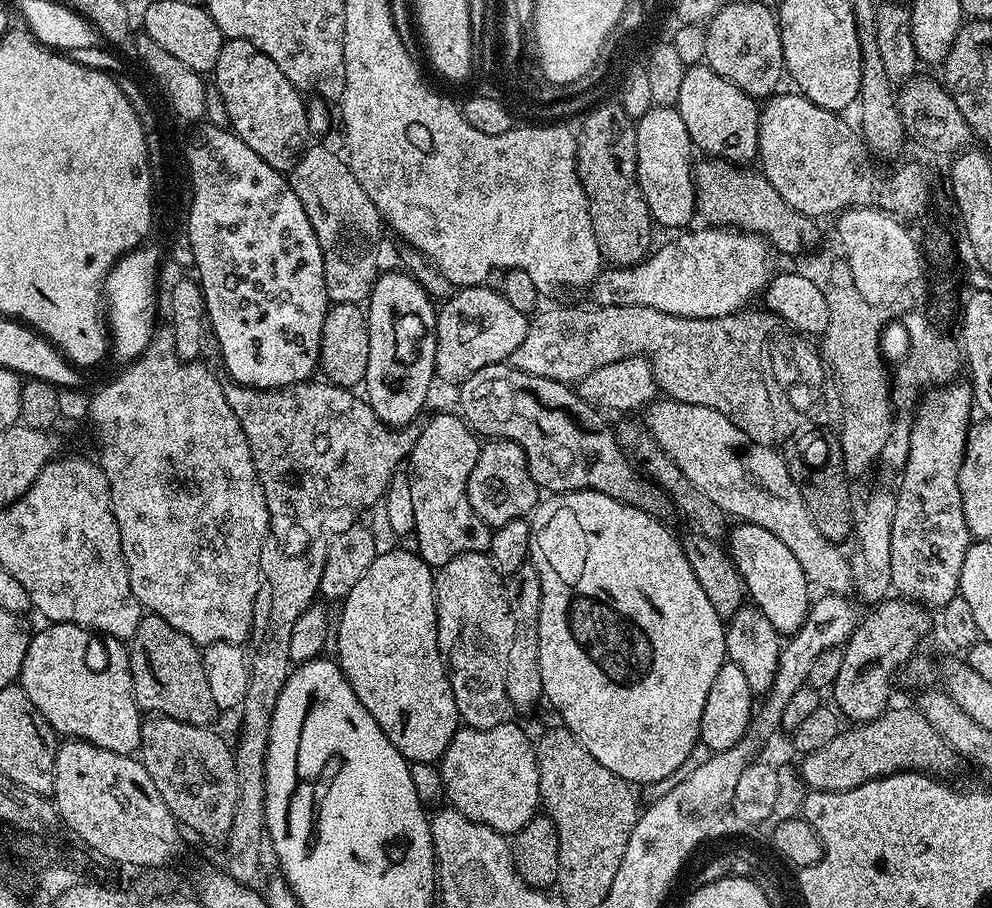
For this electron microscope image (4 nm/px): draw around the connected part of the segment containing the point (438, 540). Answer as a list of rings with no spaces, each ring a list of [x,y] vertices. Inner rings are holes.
[[[440,412],[437,416],[432,416],[416,433],[416,445],[412,448],[410,457],[410,499],[414,502],[414,533],[415,547],[418,554],[433,569],[439,570],[451,559],[458,558],[459,555],[467,552],[487,553],[492,541],[493,529],[474,514],[470,506],[468,497],[468,479],[470,470],[474,470],[474,462],[478,462],[482,444],[475,432],[464,423],[459,415],[451,416],[448,412]]]

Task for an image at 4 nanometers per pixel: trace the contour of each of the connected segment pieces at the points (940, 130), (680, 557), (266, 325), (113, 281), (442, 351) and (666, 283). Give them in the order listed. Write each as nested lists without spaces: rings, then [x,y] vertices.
[[[913,76],[899,87],[896,105],[902,118],[905,135],[924,149],[936,154],[953,155],[965,151],[974,137],[969,123],[958,110],[947,89],[936,79]]]
[[[558,492],[541,499],[530,516],[530,546],[528,554],[530,562],[538,570],[538,578],[542,582],[542,606],[538,618],[538,638],[540,639],[540,669],[542,670],[543,699],[549,700],[561,716],[563,727],[569,728],[618,778],[627,780],[633,786],[656,784],[662,778],[674,774],[682,762],[694,750],[700,739],[700,723],[702,722],[702,706],[706,706],[706,694],[710,694],[710,685],[718,670],[726,662],[724,651],[725,621],[714,614],[714,606],[706,598],[698,578],[694,578],[694,570],[684,553],[684,545],[668,529],[665,521],[638,510],[634,506],[624,504],[620,500],[610,498],[601,492]]]
[[[200,122],[200,132],[196,132],[196,136],[192,136],[192,144],[188,144],[188,156],[190,158],[190,166],[192,172],[196,172],[196,195],[193,197],[193,204],[189,206],[189,236],[190,243],[194,250],[194,263],[200,263],[200,277],[198,283],[204,291],[204,311],[206,313],[207,323],[210,325],[210,332],[216,335],[216,344],[220,347],[220,356],[224,359],[224,368],[228,371],[227,375],[231,379],[245,384],[251,388],[262,388],[265,390],[279,390],[281,388],[291,388],[293,384],[302,384],[305,380],[313,379],[314,373],[317,371],[320,363],[320,343],[322,342],[322,322],[326,322],[326,314],[330,307],[330,301],[326,294],[326,274],[324,273],[324,251],[322,246],[318,246],[318,238],[314,234],[314,226],[310,226],[310,218],[306,218],[306,210],[302,210],[302,202],[298,202],[298,194],[294,194],[294,190],[288,185],[288,177],[285,173],[274,170],[274,166],[270,166],[266,162],[262,162],[262,158],[258,158],[258,154],[254,154],[254,150],[250,150],[250,146],[246,146],[246,142],[242,142],[242,138],[238,138],[236,133],[226,129],[219,128],[207,122]]]
[[[145,243],[139,248],[133,248],[112,267],[108,275],[108,281],[104,283],[106,293],[106,324],[110,329],[110,352],[114,357],[131,362],[137,360],[144,351],[148,349],[148,344],[152,341],[154,333],[157,331],[156,325],[156,275],[160,272],[161,249],[152,243]]]
[[[473,286],[460,288],[448,301],[439,305],[436,313],[436,376],[449,380],[453,386],[469,380],[478,370],[491,364],[503,364],[518,350],[522,338],[526,338],[529,317],[510,302],[495,287]]]
[[[723,226],[703,227],[673,235],[676,236],[673,240],[666,241],[660,249],[657,247],[639,264],[605,267],[590,285],[591,303],[596,306],[650,306],[650,310],[662,310],[662,314],[686,318],[718,318],[747,309],[751,305],[748,303],[767,289],[773,271],[768,261],[768,241],[755,232],[741,232]]]

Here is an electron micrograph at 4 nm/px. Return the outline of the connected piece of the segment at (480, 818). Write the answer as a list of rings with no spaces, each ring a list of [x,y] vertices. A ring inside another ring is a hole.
[[[503,722],[490,730],[476,730],[465,726],[457,728],[450,746],[446,746],[438,761],[447,803],[466,814],[466,818],[505,834],[520,832],[526,822],[538,815],[538,809],[541,807],[540,779],[533,737],[528,737],[518,725],[510,723]]]

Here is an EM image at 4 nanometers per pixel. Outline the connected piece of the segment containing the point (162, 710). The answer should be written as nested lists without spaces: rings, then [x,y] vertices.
[[[141,615],[138,630],[130,641],[128,657],[134,698],[141,713],[174,718],[203,728],[217,723],[216,715],[221,715],[222,710],[210,695],[201,649],[193,640],[186,638],[182,630],[174,630],[166,618]]]

